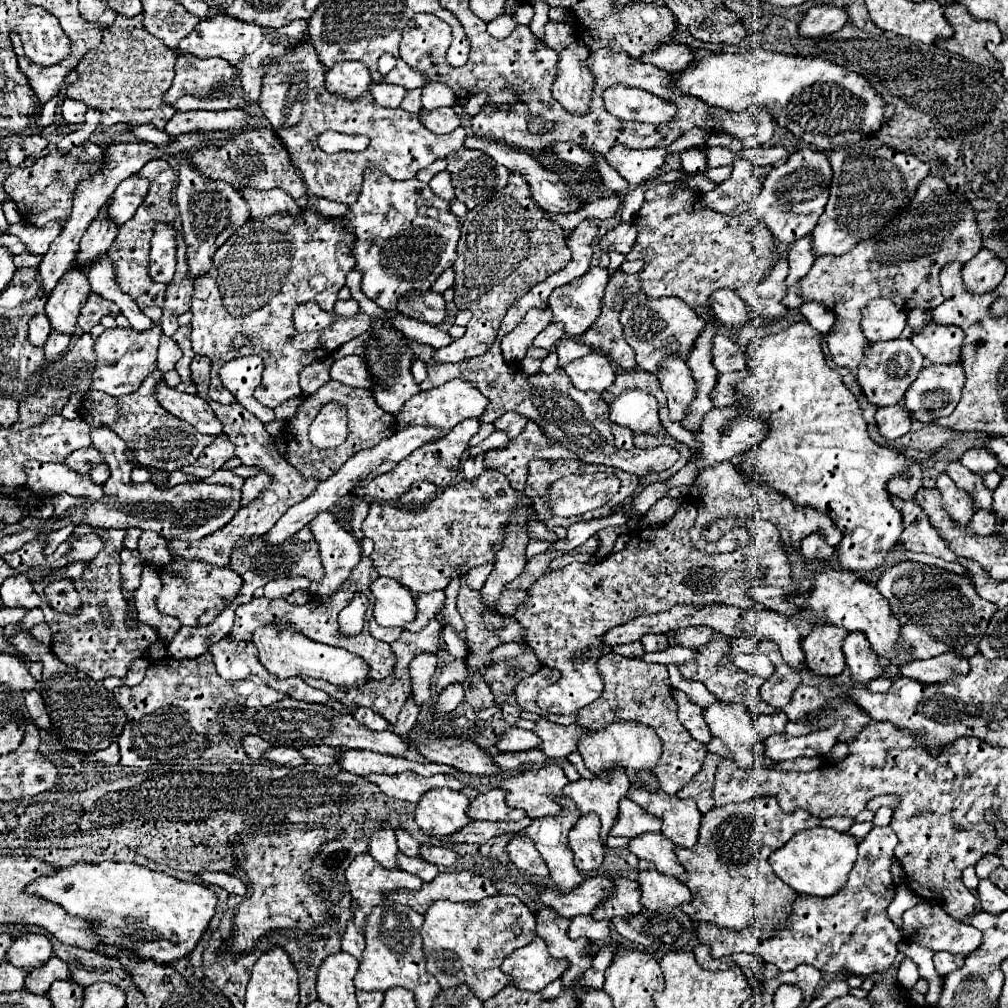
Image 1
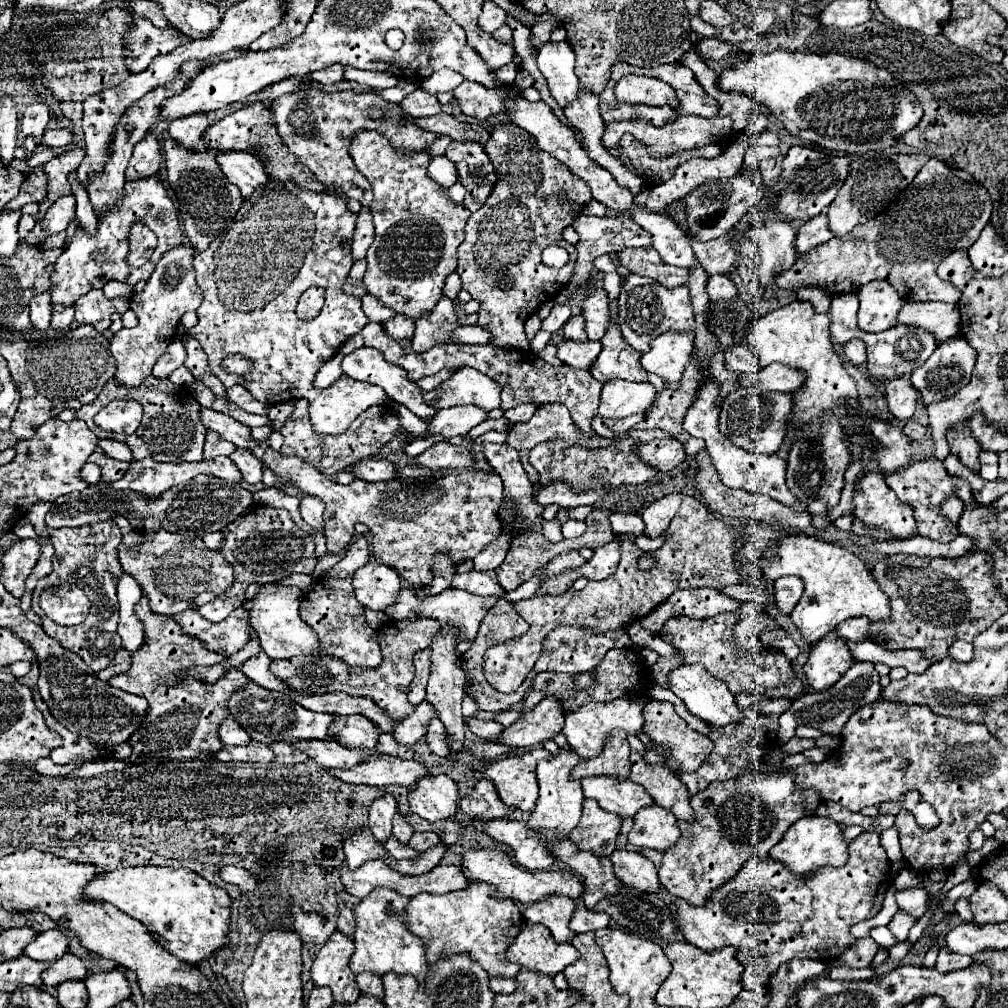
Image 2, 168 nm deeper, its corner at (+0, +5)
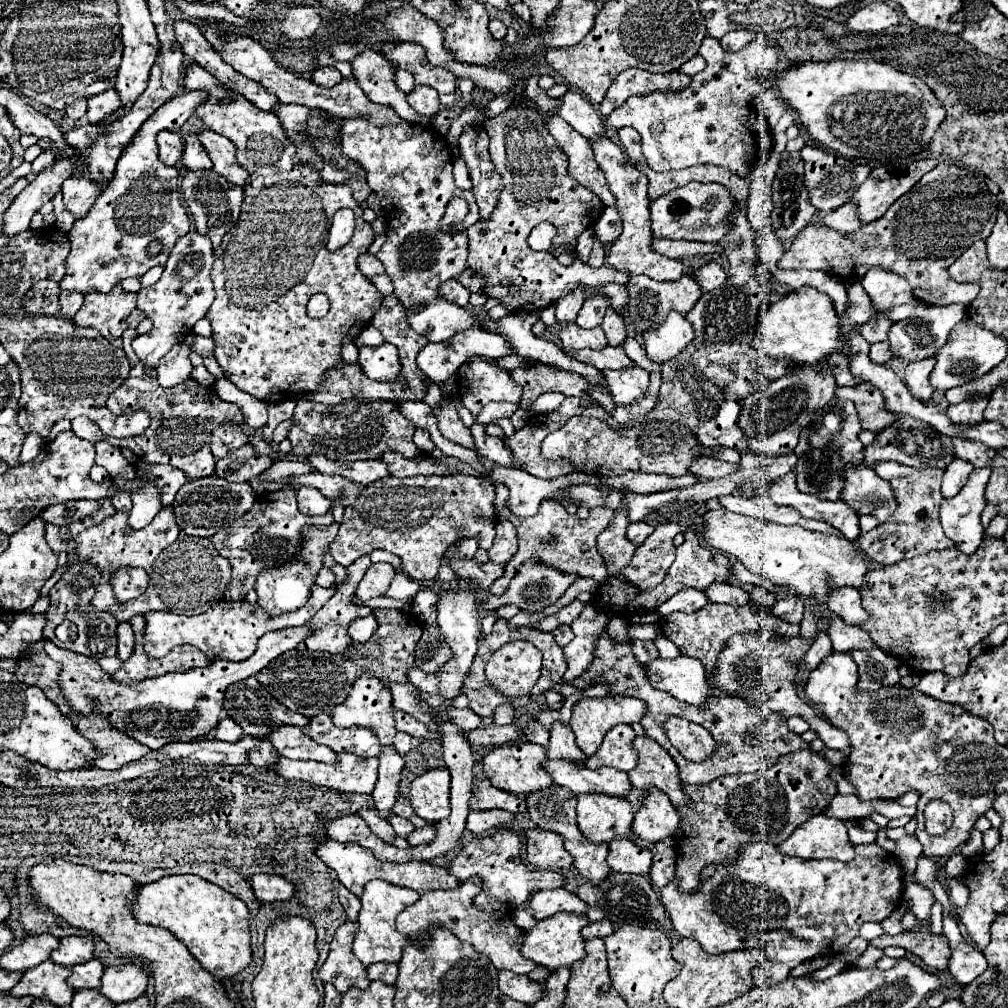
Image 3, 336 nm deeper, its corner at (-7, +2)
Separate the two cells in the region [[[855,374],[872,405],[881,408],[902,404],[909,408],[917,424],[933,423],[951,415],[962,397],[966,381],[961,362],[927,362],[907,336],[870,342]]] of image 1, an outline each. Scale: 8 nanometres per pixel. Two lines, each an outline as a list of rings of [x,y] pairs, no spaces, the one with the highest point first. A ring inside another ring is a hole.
[[[903,336],[890,341],[870,342],[855,374],[857,383],[872,405],[877,408],[903,405],[905,392],[917,380],[918,373],[926,364],[925,357],[913,346],[913,342]]]
[[[927,362],[918,373],[917,380],[909,386],[903,398],[904,407],[909,408],[913,421],[917,424],[928,424],[948,417],[962,397],[962,390],[966,381],[966,375],[961,362],[931,363]]]

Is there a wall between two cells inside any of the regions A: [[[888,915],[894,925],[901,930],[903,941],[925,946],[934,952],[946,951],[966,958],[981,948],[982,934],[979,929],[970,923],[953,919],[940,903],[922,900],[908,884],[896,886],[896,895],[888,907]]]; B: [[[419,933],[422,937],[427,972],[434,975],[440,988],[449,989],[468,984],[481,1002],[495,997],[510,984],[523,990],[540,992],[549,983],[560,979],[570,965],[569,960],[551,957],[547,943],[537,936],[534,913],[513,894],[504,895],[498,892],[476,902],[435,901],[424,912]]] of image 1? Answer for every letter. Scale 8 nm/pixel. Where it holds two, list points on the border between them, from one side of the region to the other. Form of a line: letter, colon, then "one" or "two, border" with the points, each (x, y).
A: two, border (921, 899), (902, 915), (901, 930)
B: two, border (536, 936), (523, 946), (515, 948), (500, 964), (500, 968), (511, 978), (511, 983)

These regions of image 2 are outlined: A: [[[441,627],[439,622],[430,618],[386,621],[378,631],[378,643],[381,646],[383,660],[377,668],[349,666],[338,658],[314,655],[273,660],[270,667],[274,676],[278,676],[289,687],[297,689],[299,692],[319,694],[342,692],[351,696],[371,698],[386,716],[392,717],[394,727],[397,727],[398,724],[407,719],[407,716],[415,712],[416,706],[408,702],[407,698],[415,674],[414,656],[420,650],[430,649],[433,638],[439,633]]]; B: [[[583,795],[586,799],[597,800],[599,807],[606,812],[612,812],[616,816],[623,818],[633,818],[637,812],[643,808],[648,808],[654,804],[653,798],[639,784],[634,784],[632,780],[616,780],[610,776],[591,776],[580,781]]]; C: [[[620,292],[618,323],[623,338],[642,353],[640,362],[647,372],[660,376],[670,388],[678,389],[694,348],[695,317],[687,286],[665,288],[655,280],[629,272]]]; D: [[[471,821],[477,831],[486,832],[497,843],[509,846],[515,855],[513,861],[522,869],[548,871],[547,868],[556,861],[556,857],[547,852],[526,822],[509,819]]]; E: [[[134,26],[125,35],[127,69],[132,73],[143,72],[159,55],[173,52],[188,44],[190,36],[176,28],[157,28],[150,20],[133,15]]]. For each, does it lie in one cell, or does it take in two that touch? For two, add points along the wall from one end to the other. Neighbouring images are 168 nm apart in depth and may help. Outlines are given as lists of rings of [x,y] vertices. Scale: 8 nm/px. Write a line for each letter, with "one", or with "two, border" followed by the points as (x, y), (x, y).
A: one
B: one
C: two, border (693, 331), (661, 332), (649, 344), (649, 349), (642, 353)
D: one
E: one

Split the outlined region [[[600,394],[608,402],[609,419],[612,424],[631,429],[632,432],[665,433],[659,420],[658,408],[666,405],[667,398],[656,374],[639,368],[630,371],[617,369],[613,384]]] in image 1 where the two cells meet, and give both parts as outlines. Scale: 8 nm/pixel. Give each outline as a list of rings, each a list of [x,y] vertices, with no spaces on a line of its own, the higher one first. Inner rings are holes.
[[[639,368],[631,369],[630,371],[617,369],[613,384],[600,394],[606,402],[611,402],[616,394],[621,393],[624,389],[643,390],[656,397],[659,406],[665,406],[667,403],[667,398],[663,394],[656,374]]]
[[[624,389],[608,402],[612,424],[631,429],[632,432],[665,433],[658,416],[656,397],[643,390]]]

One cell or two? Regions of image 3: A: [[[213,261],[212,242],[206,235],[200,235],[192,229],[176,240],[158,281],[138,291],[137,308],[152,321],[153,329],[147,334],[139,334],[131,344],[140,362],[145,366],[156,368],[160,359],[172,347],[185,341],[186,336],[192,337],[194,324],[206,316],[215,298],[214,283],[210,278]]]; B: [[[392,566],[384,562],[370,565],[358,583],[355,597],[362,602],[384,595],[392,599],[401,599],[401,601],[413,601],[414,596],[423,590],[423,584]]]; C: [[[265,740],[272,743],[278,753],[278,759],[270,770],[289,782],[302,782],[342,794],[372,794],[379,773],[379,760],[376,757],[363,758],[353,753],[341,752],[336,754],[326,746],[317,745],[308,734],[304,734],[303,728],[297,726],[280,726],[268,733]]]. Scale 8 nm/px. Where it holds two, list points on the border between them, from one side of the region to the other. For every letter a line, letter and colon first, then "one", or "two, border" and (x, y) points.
A: one
B: two, border (398, 571), (385, 590), (385, 594)
C: two, border (337, 754), (333, 762), (278, 756)

